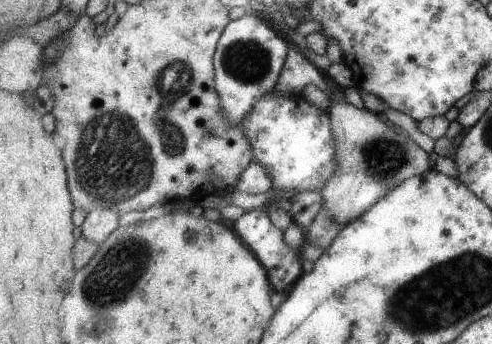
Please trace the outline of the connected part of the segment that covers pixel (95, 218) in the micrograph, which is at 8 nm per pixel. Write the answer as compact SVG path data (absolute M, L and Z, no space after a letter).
M99 208L88 213L81 225L80 237L85 237L85 239L95 241L95 243L103 243L119 227L121 214L119 211L113 211L109 208Z

